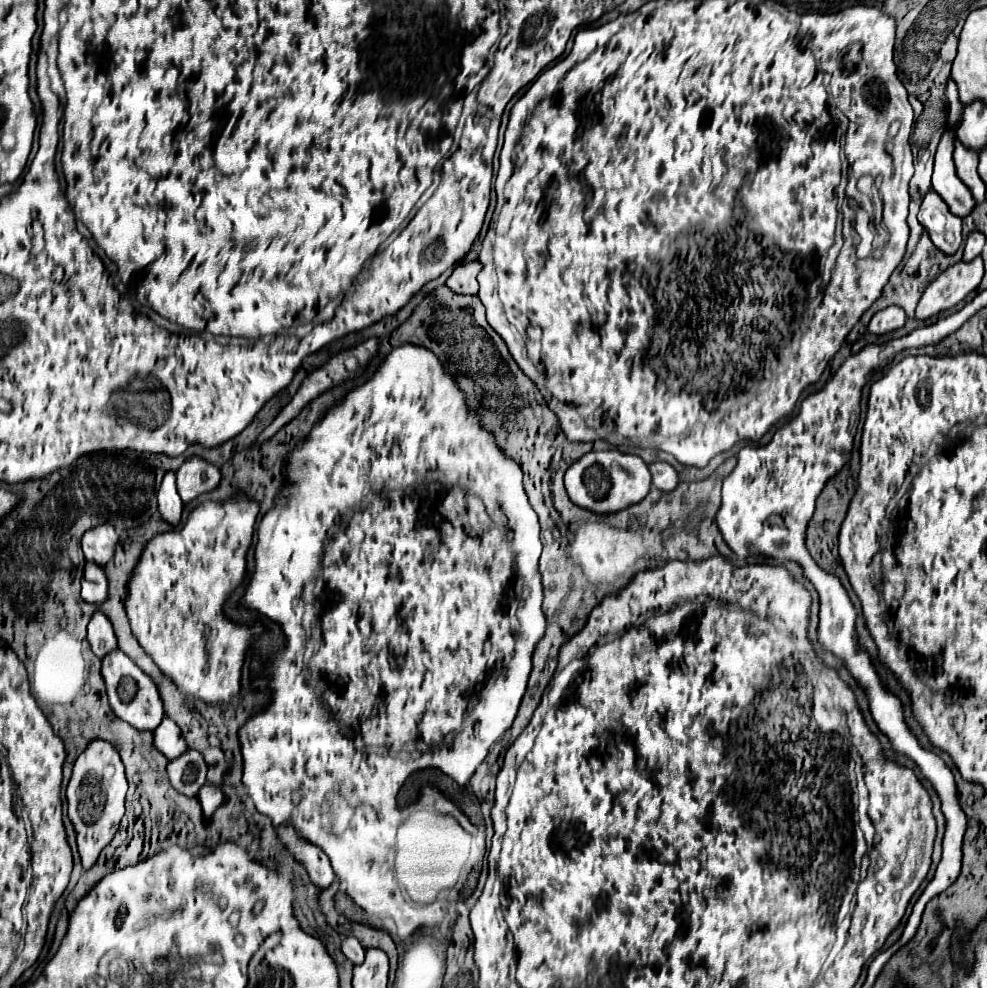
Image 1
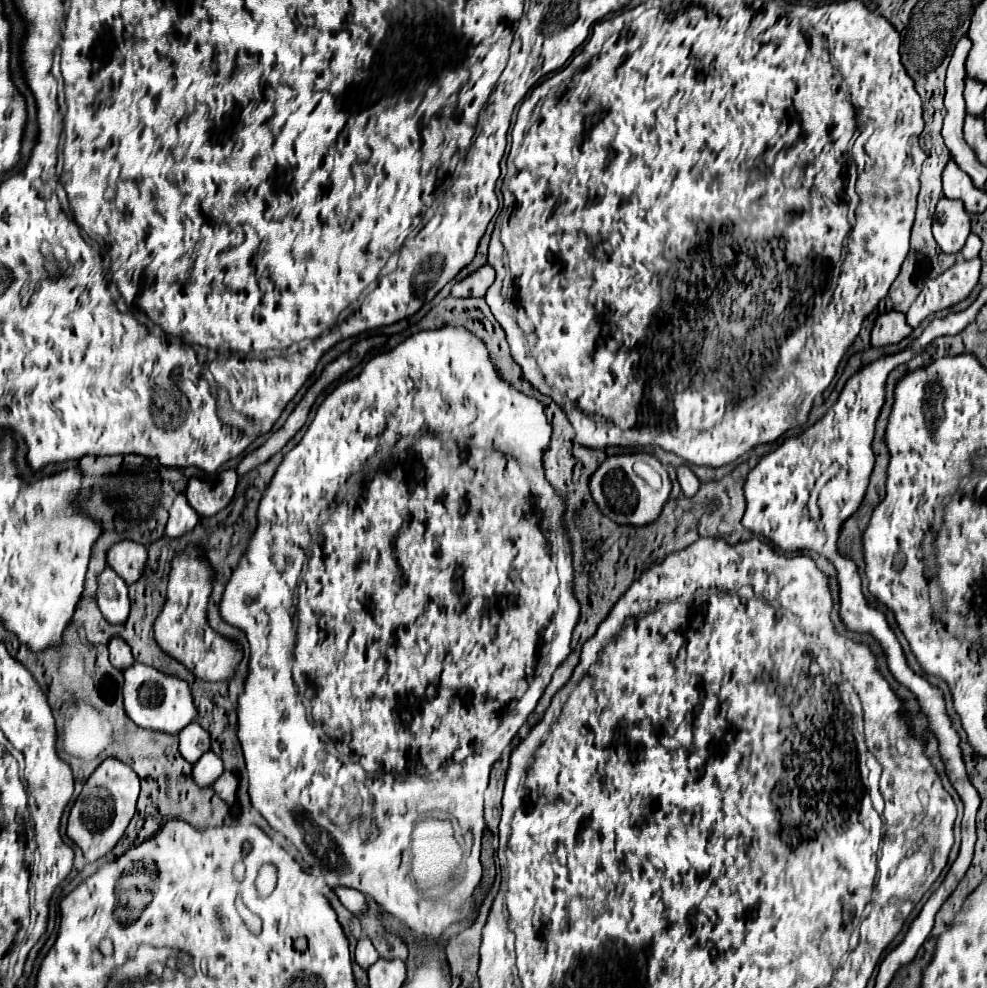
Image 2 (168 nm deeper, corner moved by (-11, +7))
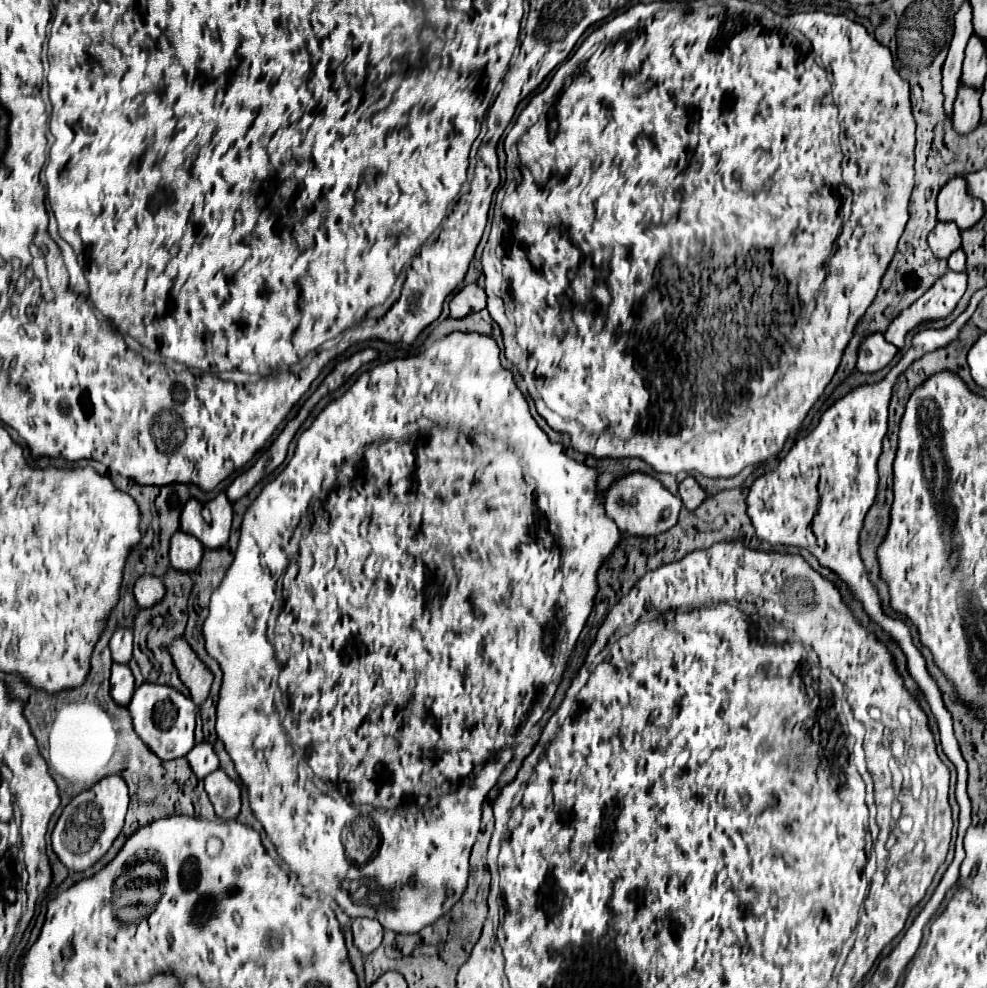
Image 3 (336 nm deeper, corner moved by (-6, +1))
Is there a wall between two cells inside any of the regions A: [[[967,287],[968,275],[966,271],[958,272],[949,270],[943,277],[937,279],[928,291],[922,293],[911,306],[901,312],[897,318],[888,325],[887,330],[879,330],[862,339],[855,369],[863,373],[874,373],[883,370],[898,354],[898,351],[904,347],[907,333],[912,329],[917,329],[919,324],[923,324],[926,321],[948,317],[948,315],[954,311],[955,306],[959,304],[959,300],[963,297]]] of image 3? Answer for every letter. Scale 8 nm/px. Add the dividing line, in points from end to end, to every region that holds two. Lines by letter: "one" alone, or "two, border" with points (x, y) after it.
A: two, border (884, 330), (884, 336), (899, 349)

